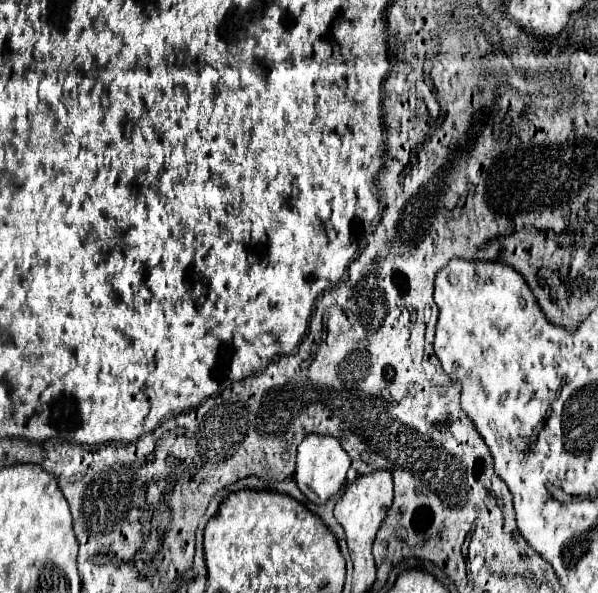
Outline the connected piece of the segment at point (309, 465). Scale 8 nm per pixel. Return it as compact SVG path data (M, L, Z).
M309 434L297 448L297 470L295 470L295 482L299 490L315 504L325 504L331 496L335 496L341 486L345 484L347 470L351 466L351 460L347 452L341 448L339 440L333 436L319 436Z

